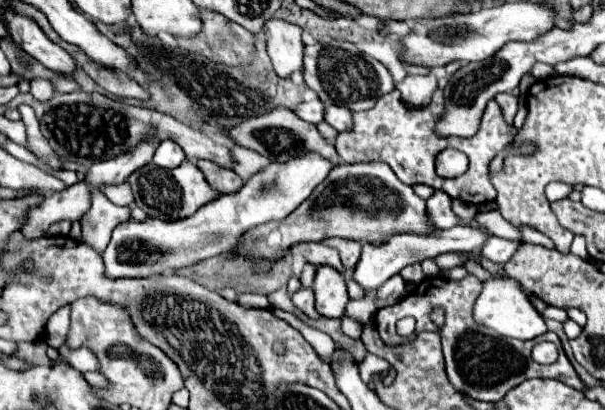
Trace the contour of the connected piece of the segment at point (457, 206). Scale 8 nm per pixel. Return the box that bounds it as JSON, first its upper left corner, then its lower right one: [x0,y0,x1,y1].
[453,199,477,227]

